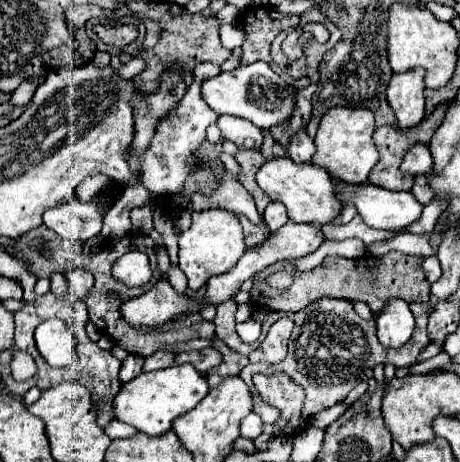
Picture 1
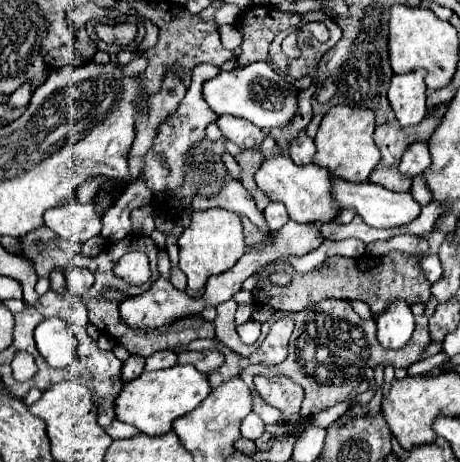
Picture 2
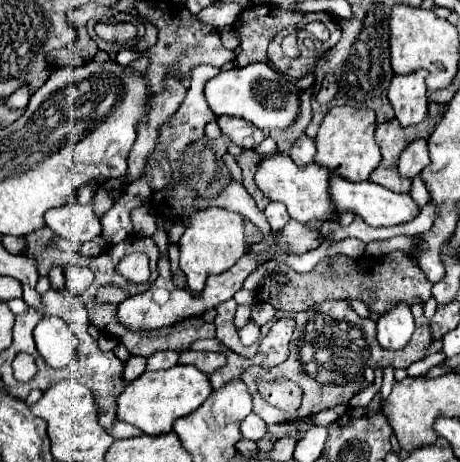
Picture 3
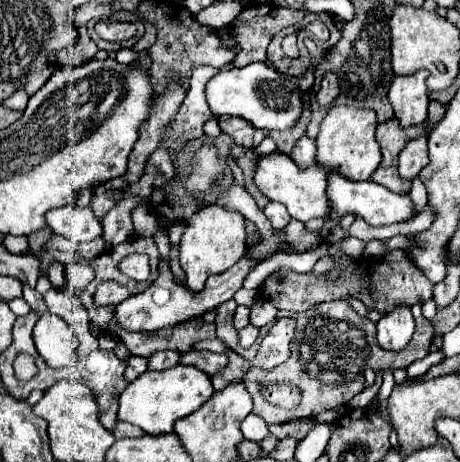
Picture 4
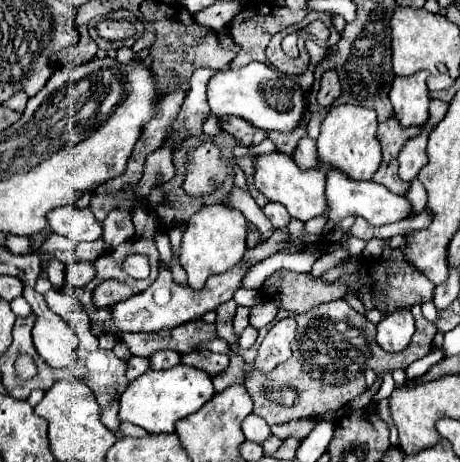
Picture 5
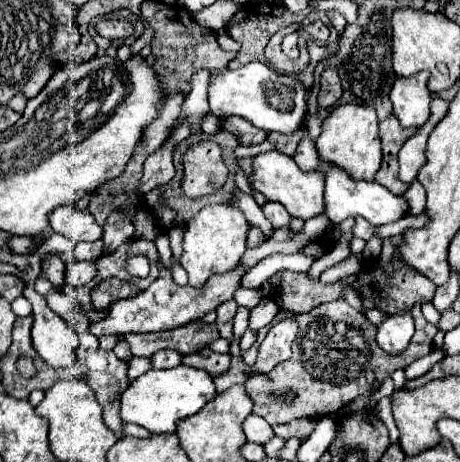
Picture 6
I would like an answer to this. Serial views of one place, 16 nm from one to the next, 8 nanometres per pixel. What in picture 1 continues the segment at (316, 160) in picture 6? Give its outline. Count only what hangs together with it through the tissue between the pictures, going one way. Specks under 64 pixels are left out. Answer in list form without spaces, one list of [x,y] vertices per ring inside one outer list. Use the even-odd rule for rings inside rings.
[[[300,130],[300,132],[292,138],[292,142],[290,142],[290,146],[288,146],[288,156],[290,156],[296,164],[308,164],[308,162],[312,162],[314,152],[316,152],[314,140],[312,140],[304,130]]]

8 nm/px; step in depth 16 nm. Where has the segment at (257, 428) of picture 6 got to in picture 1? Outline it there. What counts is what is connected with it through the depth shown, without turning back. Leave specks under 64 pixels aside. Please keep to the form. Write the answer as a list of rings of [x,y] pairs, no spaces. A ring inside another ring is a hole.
[[[248,414],[242,424],[240,424],[240,432],[244,438],[250,438],[250,440],[256,440],[260,434],[262,434],[262,428],[264,428],[264,422],[258,414]]]

